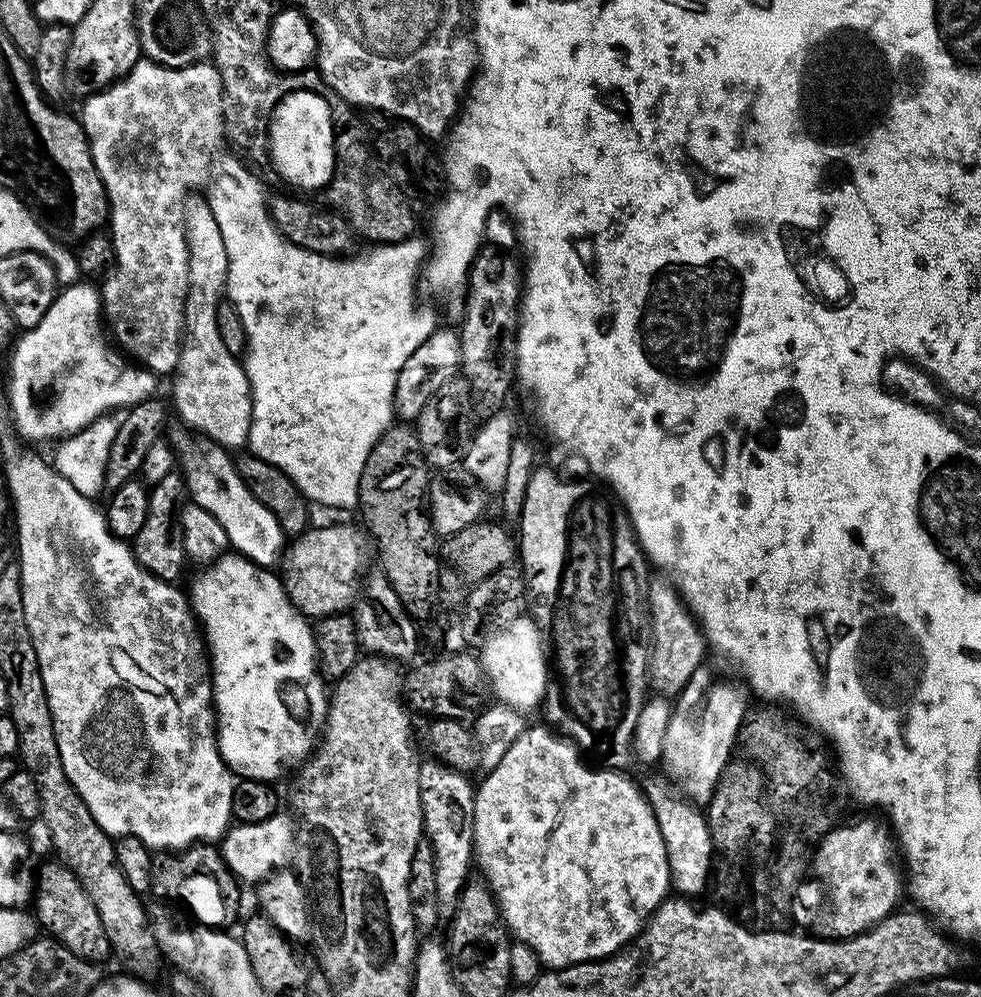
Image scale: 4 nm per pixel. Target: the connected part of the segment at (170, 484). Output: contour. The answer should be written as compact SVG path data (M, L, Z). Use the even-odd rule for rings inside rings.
M176 470L166 474L157 484L151 485L148 493L146 522L142 522L138 534L133 536L130 541L130 547L136 556L136 561L150 574L169 582L175 581L177 579L175 576L183 570L184 564L186 565L184 543L180 533L180 510L185 496L184 477Z

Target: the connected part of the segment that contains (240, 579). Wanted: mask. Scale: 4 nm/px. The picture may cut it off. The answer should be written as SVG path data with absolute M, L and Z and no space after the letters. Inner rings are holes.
M224 554L211 561L208 568L192 584L190 591L190 603L192 611L195 612L197 621L202 629L202 635L206 641L207 651L210 653L210 671L212 674L212 698L216 723L218 725L218 743L220 746L220 757L228 765L230 771L237 777L245 780L263 780L265 782L277 782L287 772L295 773L303 765L304 761L312 755L322 736L324 721L328 718L329 697L326 695L325 681L318 671L316 659L316 637L314 628L306 617L289 602L284 592L281 577L275 571L262 568L252 560L239 554Z

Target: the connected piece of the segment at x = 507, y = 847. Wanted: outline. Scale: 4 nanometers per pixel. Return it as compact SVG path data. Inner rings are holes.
M525 727L524 733L502 754L502 762L487 771L484 781L475 789L476 801L472 815L472 843L474 860L488 879L486 888L492 894L499 909L501 921L513 937L516 936L528 948L536 951L536 956L548 970L568 968L571 964L584 964L587 960L605 960L613 956L619 948L639 934L661 902L670 896L670 873L668 855L656 816L647 796L624 776L616 772L595 772L580 761L581 753L577 745L561 738L555 731L544 728Z

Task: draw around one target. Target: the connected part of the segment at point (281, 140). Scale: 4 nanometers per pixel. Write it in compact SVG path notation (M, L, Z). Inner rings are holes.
M296 90L288 93L277 106L271 109L267 125L268 155L277 174L288 183L304 190L324 189L332 182L338 166L336 151L333 146L336 124L331 116L327 97L308 90Z

